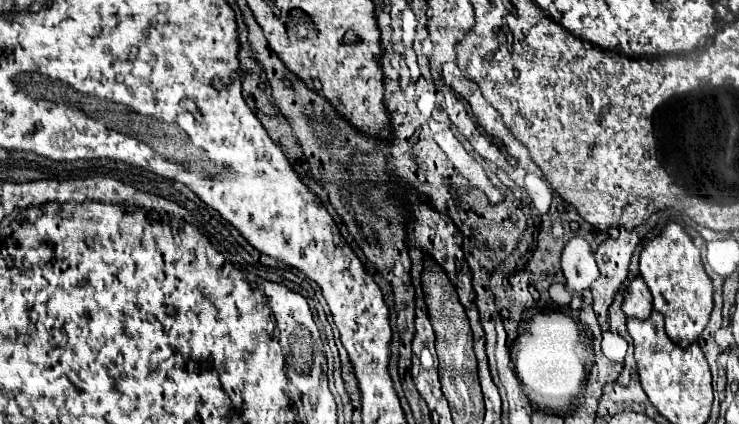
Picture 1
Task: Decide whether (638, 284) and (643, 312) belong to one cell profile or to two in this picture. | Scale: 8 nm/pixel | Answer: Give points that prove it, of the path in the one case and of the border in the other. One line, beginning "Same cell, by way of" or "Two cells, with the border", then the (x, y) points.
Same cell, by way of (638, 297)

